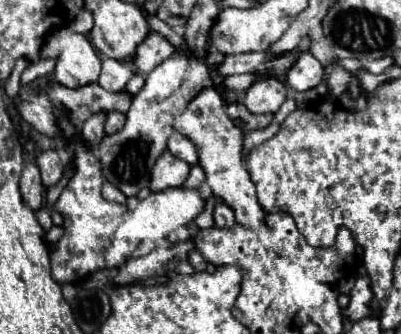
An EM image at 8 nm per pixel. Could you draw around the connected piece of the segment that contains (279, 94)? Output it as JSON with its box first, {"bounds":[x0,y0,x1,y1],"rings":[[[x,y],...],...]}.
{"bounds":[243,78,287,114],"rings":[[[265,78],[251,84],[243,104],[253,114],[275,114],[287,100],[287,88],[277,78]]]}

